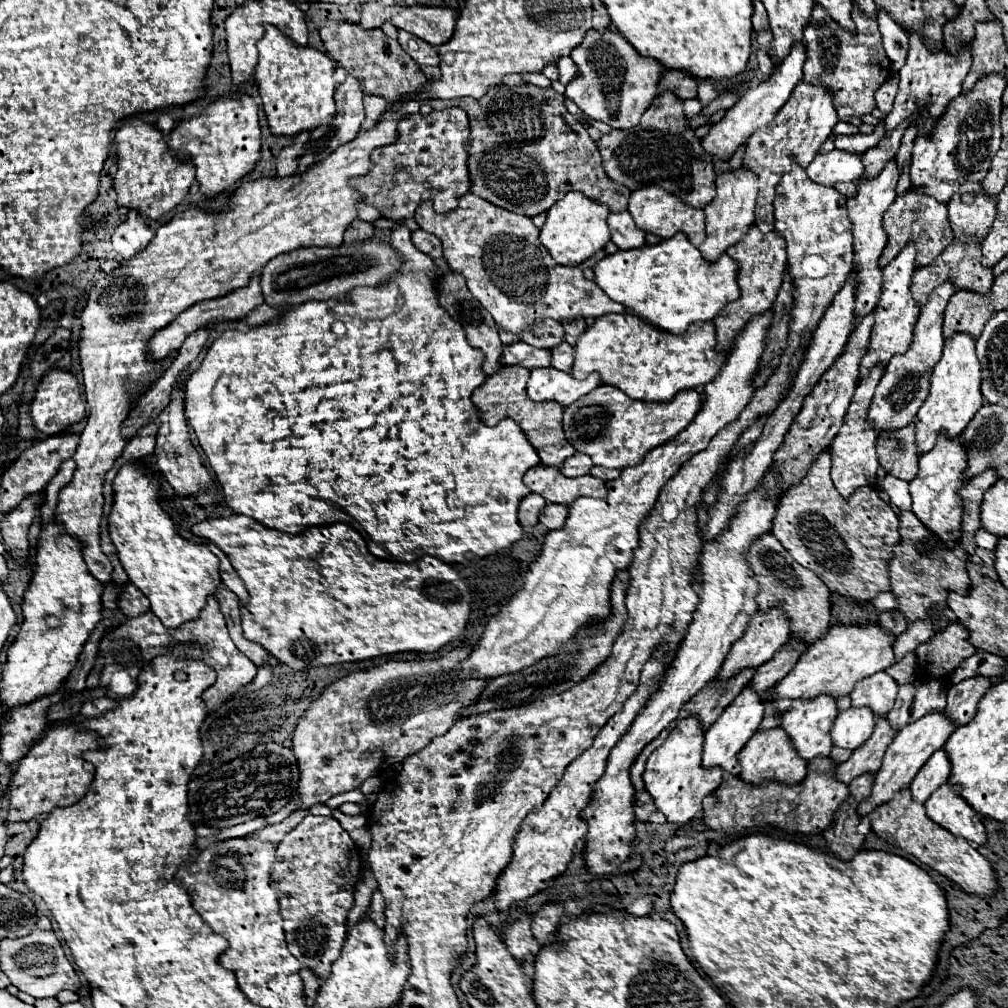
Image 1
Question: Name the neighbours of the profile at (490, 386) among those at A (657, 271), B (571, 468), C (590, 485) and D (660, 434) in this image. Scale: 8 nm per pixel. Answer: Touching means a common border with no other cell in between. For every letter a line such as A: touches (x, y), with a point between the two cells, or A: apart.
A: apart
B: touches (567, 457)
C: touches (550, 465)
D: touches (564, 433)

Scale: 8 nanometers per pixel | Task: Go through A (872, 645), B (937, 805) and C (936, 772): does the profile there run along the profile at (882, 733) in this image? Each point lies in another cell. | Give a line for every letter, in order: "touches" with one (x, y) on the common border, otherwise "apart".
A: apart
B: apart
C: apart

